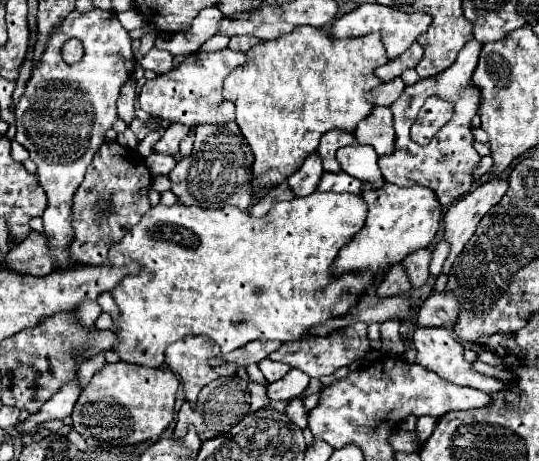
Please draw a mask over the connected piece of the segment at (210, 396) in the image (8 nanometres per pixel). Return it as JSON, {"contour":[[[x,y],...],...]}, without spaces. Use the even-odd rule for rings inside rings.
{"contour":[[[235,375],[219,377],[211,385],[205,385],[201,389],[195,407],[191,407],[187,401],[181,405],[181,409],[177,413],[177,423],[175,423],[175,437],[181,439],[187,433],[189,425],[195,425],[201,441],[223,435],[249,413],[249,403],[251,403],[251,395],[249,395],[247,383],[243,379],[239,379]]]}

